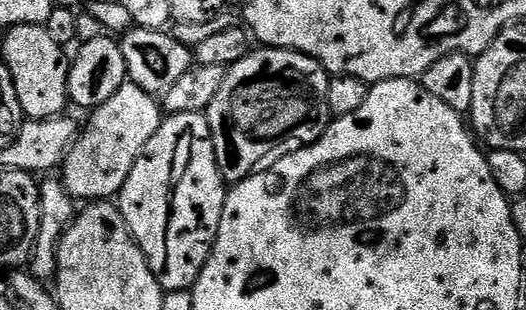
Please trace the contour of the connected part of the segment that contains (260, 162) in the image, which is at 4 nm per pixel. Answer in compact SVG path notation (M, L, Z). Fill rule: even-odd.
M257 48L246 54L243 60L228 67L223 84L219 92L215 92L215 100L211 100L207 111L217 167L226 183L236 184L250 178L286 147L293 148L298 144L310 146L312 142L316 142L331 121L327 104L329 80L330 75L314 58L301 54L298 50Z

